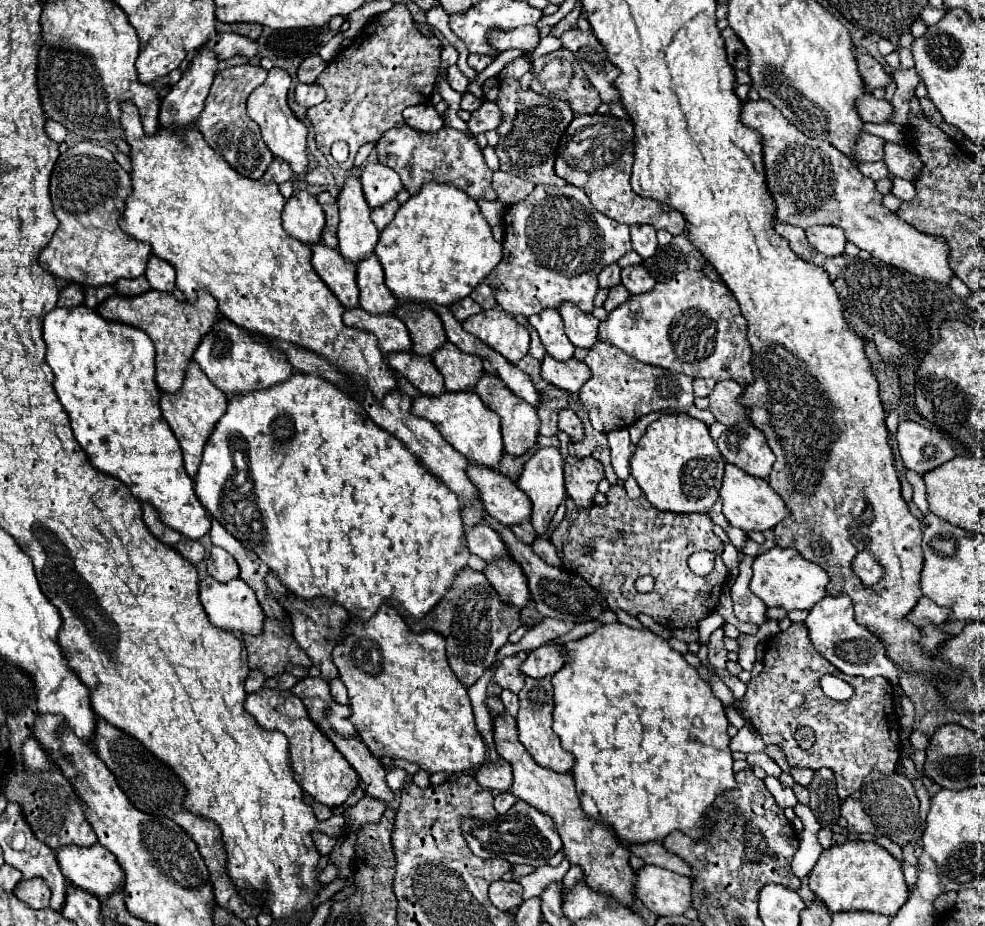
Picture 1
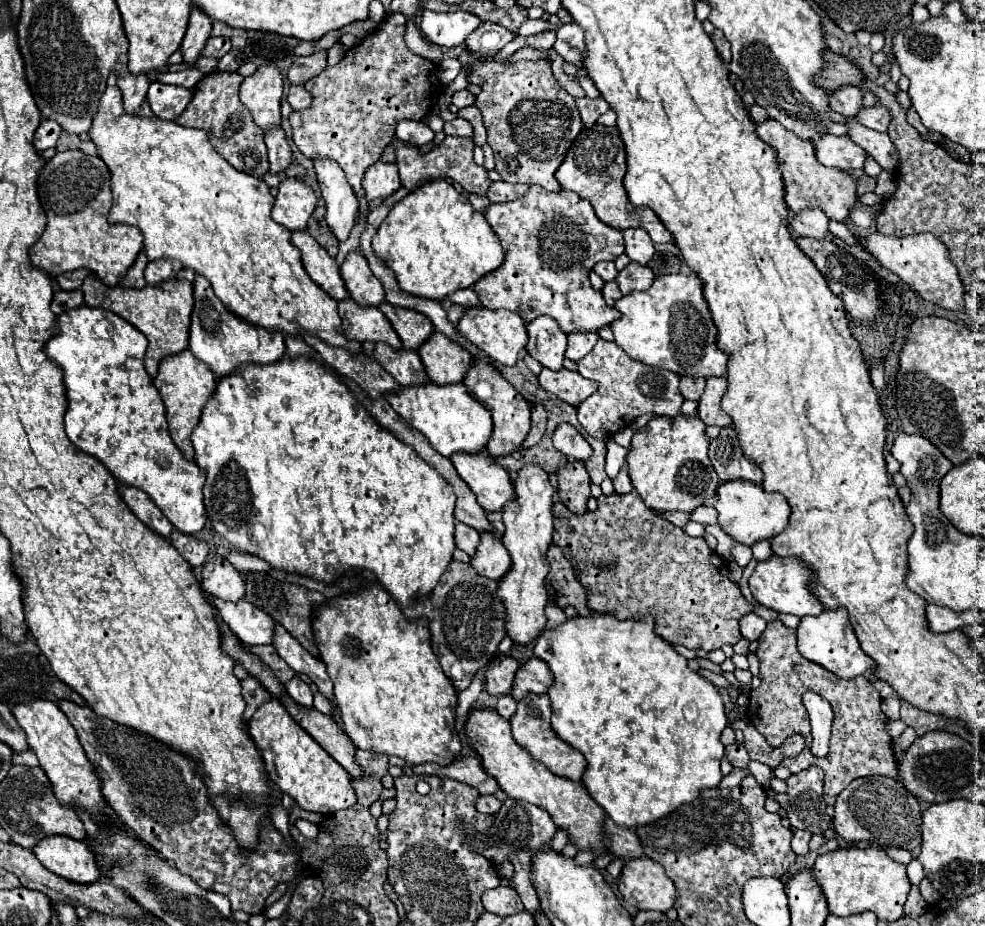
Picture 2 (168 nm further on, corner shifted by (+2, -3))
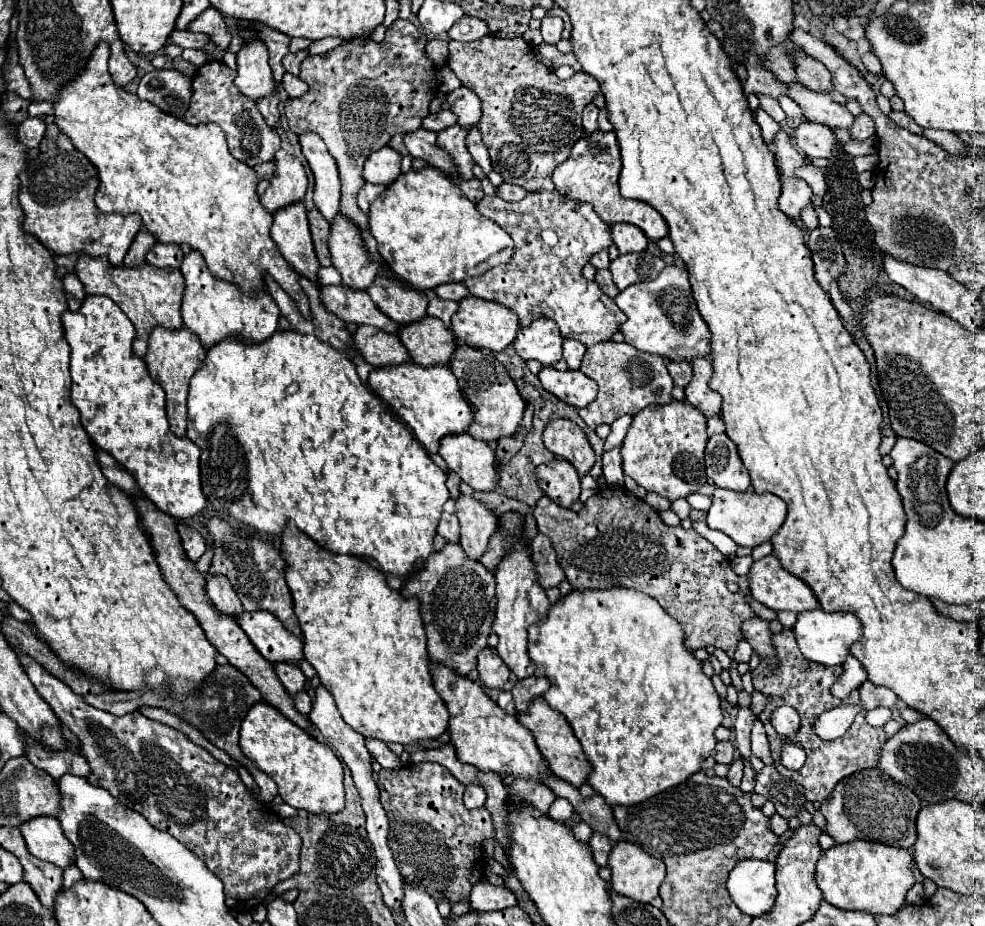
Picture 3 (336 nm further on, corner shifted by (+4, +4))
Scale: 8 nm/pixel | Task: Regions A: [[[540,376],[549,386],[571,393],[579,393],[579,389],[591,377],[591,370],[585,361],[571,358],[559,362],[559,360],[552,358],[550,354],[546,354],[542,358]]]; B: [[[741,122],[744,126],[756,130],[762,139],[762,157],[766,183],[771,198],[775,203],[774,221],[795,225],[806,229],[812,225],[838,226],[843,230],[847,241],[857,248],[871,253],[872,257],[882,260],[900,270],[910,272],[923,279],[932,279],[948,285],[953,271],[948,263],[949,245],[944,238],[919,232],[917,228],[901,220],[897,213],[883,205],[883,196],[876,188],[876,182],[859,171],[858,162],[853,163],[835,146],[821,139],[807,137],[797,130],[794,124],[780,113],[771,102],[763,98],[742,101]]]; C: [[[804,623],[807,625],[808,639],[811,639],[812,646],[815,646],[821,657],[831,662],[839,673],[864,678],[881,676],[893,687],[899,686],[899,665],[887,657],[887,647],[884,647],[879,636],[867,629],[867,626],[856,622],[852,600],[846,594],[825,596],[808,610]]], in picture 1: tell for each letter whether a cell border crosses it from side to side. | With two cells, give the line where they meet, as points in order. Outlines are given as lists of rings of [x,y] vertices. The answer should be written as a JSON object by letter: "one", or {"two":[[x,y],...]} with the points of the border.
{"A":"one","B":"one","C":"one"}

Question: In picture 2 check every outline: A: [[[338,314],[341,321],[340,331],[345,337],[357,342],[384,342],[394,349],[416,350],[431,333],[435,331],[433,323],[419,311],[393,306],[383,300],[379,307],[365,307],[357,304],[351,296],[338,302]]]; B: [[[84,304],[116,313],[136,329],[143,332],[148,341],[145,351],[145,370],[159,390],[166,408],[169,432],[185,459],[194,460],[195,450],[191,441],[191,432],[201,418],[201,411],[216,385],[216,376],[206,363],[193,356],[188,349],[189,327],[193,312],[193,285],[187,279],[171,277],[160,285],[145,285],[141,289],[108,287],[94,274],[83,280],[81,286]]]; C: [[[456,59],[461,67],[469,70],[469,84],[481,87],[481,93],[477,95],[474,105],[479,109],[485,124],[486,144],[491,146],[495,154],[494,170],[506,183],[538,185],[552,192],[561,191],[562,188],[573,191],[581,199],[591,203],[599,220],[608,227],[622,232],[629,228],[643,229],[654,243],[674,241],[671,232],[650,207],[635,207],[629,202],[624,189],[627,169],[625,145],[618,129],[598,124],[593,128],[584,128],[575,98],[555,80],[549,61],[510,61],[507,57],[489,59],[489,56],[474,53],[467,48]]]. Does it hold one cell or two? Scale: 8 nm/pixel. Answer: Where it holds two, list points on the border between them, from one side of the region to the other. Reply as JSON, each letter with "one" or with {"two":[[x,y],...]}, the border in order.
{"A":{"two":[[379,307],[396,333],[402,347]]},"B":{"two":[[187,349],[165,356],[159,362],[157,373],[152,378]]},"C":{"two":[[584,128],[576,135],[554,173],[555,179],[561,188]]}}

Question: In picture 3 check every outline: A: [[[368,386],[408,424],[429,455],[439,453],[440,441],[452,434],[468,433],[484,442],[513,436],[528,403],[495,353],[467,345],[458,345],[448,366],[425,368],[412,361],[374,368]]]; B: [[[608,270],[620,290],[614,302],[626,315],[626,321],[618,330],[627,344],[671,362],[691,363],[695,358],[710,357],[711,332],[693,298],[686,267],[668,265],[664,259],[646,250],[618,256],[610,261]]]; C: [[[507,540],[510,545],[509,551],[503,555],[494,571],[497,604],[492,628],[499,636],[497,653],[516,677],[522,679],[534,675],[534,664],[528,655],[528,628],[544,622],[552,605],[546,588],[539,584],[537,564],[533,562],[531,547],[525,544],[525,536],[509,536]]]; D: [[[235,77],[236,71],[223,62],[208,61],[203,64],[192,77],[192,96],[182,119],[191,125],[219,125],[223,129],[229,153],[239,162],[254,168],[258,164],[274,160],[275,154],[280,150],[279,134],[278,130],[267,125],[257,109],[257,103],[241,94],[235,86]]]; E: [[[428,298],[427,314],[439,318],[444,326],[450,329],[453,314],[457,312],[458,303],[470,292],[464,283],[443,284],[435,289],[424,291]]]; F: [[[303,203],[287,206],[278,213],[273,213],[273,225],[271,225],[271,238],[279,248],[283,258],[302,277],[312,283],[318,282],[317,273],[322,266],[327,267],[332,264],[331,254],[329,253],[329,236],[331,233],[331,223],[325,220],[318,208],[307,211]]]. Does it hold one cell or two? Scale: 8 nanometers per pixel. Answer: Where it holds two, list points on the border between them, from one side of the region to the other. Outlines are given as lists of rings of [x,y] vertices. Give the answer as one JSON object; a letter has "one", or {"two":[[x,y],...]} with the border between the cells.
{"A":{"two":[[449,365],[464,398],[473,410],[474,418],[467,432]]},"B":{"two":[[666,263],[661,271],[652,279],[636,281],[620,291]]},"C":"one","D":"one","E":{"two":[[434,289],[433,291],[439,297],[452,299],[457,303]]},"F":{"two":[[307,211],[306,217],[312,244],[321,266]]}}

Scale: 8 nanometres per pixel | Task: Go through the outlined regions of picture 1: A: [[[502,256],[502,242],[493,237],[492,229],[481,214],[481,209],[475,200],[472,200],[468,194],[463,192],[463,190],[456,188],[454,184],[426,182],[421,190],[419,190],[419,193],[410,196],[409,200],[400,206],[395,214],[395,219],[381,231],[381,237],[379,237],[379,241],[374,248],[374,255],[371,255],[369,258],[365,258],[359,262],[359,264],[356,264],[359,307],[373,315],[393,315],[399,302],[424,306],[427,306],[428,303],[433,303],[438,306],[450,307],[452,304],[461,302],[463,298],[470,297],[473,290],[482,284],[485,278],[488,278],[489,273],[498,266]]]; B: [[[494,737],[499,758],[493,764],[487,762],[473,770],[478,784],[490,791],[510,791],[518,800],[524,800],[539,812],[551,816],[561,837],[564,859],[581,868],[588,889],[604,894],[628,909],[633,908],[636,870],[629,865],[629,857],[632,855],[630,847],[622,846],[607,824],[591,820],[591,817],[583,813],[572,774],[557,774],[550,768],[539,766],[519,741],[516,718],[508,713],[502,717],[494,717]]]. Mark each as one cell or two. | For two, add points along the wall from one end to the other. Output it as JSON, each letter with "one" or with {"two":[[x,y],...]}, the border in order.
{"A":{"two":[[374,255],[382,267],[384,284],[398,302]]},"B":{"two":[[499,757],[502,756],[511,766],[513,780],[510,790]]}}

